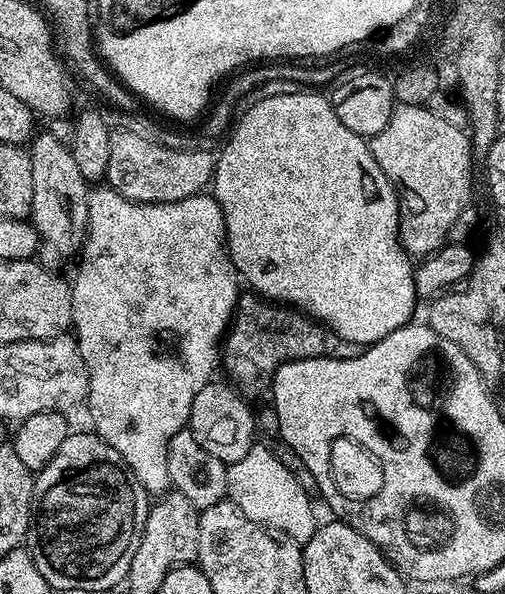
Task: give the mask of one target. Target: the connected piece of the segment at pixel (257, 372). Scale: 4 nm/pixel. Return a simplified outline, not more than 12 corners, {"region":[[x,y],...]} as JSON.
{"region":[[250,291],[237,298],[220,363],[280,432],[272,376],[323,356],[325,328]]}

